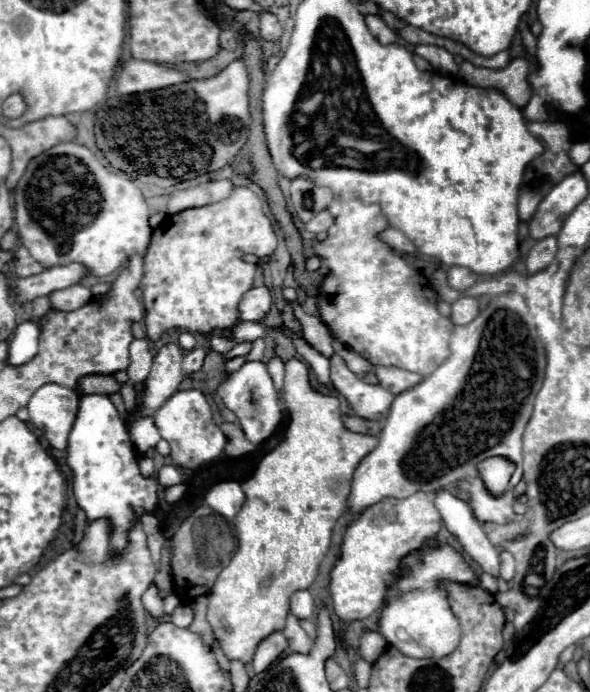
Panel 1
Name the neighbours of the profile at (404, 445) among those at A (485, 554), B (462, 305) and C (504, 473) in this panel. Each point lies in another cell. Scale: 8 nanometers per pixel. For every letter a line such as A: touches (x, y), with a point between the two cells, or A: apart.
A: touches (441, 488)
B: touches (473, 318)
C: touches (501, 457)

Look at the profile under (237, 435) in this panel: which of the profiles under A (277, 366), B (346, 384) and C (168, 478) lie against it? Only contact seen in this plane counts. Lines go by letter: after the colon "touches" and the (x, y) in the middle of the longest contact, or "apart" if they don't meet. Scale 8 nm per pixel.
A: apart
B: apart
C: apart

